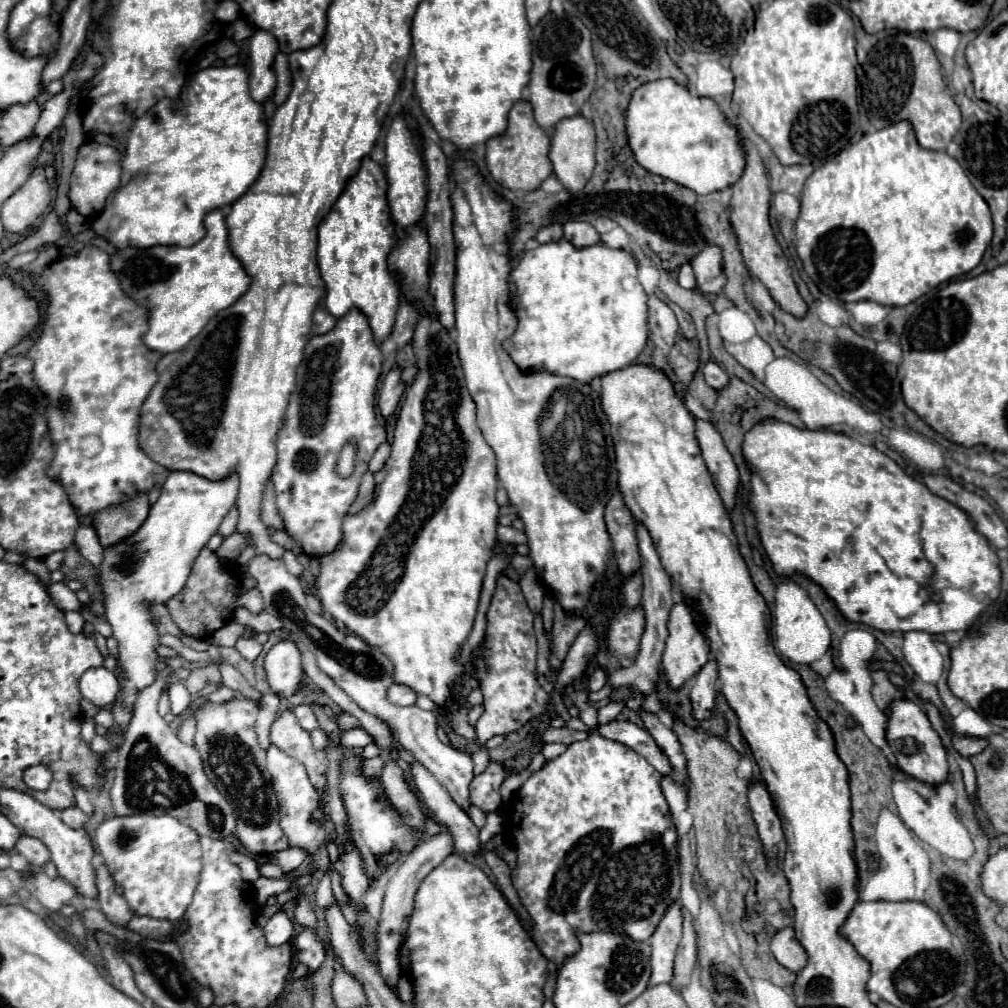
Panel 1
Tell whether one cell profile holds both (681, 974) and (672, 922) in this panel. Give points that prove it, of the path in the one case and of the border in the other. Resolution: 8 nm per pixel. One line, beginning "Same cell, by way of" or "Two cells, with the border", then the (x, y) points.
Two cells, with the border (670, 983), (673, 978), (675, 957), (683, 932), (683, 907)

